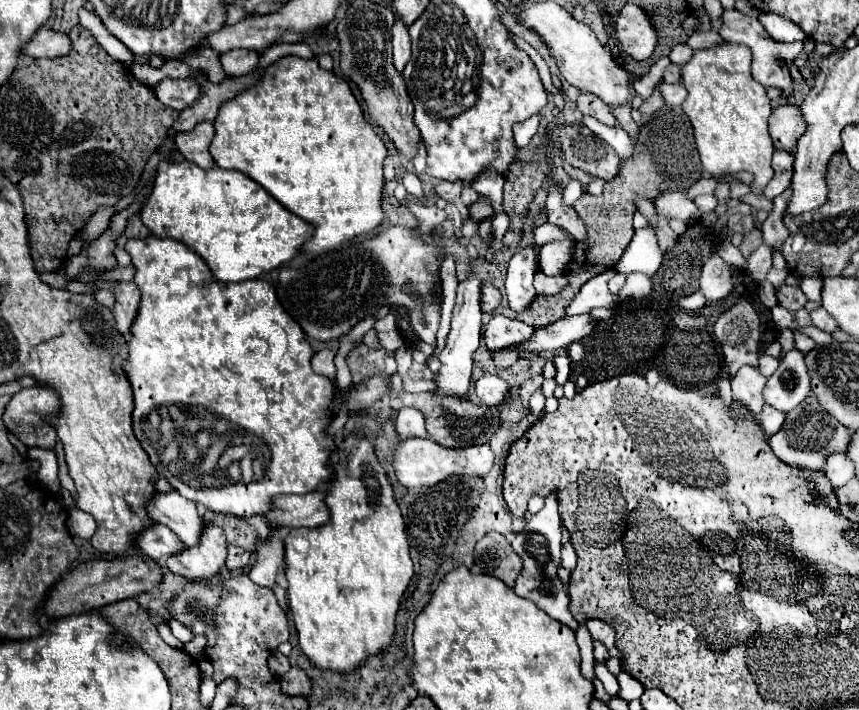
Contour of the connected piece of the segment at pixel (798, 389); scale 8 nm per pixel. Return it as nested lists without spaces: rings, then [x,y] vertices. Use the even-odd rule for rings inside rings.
[[[790,350],[786,352],[780,368],[768,378],[764,390],[766,404],[782,412],[790,412],[808,396],[812,396],[812,388],[804,354]]]

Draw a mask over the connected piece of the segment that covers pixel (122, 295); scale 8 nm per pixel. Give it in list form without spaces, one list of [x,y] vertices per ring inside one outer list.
[[[118,282],[114,286],[114,306],[112,306],[112,314],[116,318],[116,330],[120,334],[126,334],[136,318],[138,312],[138,304],[140,304],[140,292],[138,286],[134,282]]]

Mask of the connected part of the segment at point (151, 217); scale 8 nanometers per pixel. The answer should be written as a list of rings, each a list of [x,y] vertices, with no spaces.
[[[192,162],[158,164],[158,176],[142,208],[142,222],[158,238],[172,238],[192,248],[220,282],[258,278],[298,256],[314,226],[290,214],[252,178],[236,170],[202,170]]]

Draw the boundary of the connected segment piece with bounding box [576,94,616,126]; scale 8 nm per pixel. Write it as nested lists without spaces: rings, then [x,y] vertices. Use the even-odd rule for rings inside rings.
[[[580,94],[576,100],[576,106],[582,114],[590,114],[596,120],[600,120],[606,126],[616,126],[616,118],[610,112],[610,106],[606,106],[598,96],[592,94]]]

